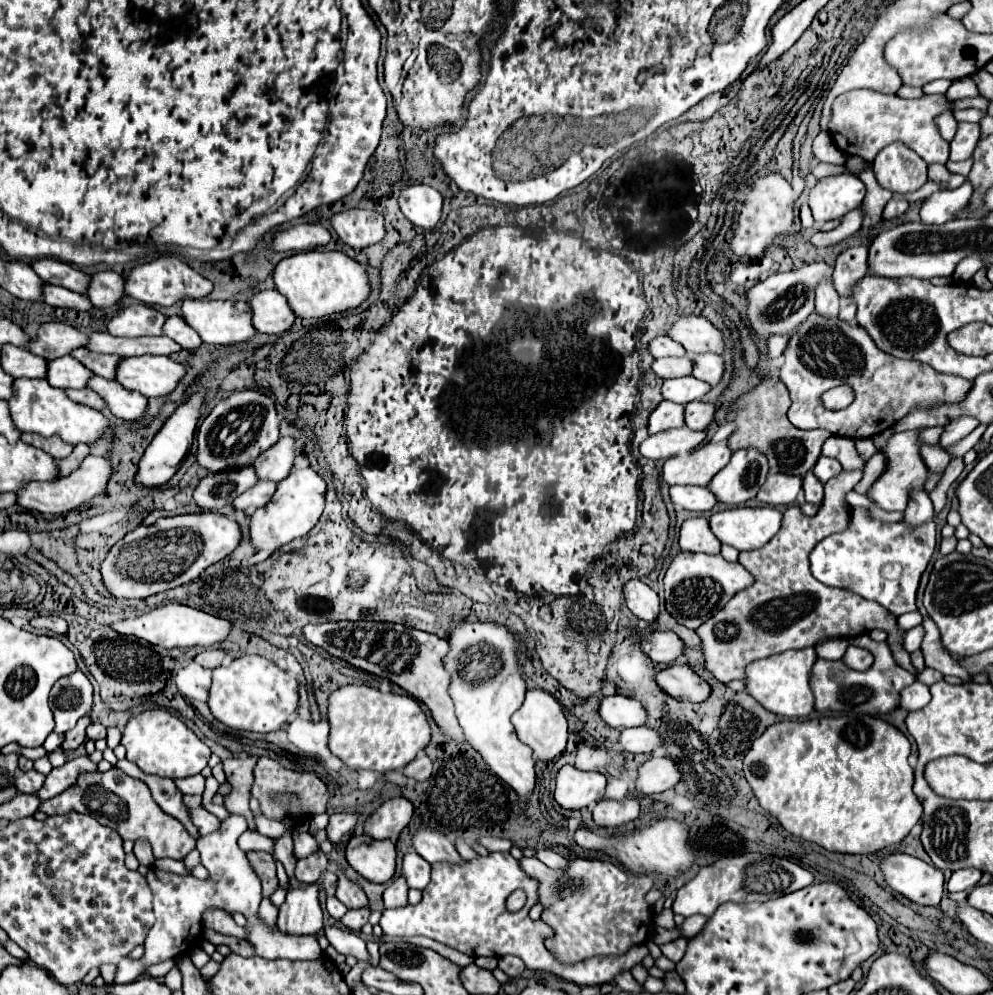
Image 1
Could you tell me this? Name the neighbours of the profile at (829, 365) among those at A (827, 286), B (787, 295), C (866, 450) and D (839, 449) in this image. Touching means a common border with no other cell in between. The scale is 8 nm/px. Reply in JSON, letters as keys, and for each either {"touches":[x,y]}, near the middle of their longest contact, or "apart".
{"A":{"touches":[824,315]},"B":{"touches":[800,324]},"C":{"touches":[862,437]},"D":{"touches":[842,436]}}

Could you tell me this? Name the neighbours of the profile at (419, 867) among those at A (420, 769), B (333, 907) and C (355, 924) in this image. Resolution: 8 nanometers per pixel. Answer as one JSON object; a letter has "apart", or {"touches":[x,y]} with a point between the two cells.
{"A":"apart","B":"apart","C":"apart"}

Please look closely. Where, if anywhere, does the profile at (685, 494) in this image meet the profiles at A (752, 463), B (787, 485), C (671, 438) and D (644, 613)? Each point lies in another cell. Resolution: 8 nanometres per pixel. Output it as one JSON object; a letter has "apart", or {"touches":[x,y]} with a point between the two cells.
{"A":{"touches":[712,494]},"B":"apart","C":"apart","D":"apart"}

